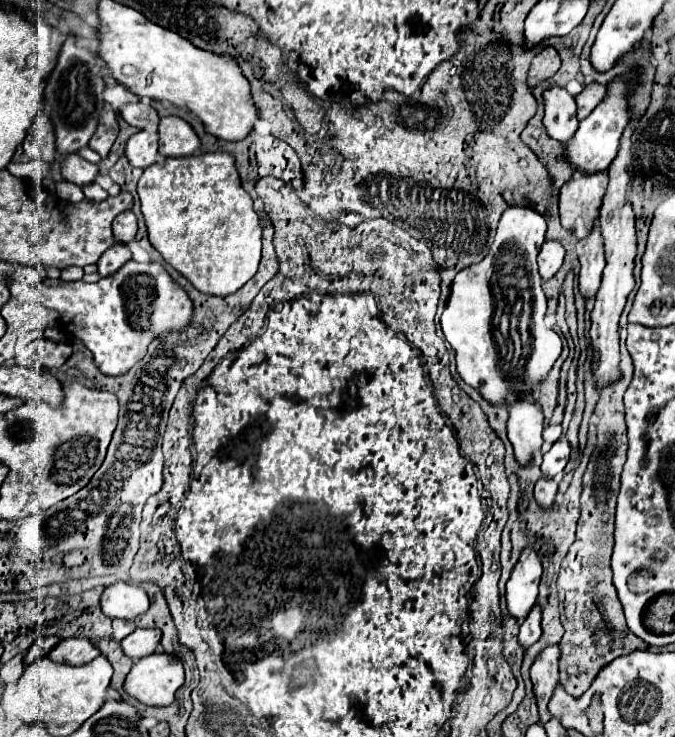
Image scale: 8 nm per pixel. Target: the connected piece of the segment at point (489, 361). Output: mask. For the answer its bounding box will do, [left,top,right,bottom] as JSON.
[440,207,564,407]

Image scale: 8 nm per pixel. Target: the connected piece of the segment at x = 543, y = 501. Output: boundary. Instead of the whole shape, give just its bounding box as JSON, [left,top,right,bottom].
[534,477,558,509]

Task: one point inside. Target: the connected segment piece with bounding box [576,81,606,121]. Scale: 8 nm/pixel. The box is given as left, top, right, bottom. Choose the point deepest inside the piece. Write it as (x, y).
(593, 93)

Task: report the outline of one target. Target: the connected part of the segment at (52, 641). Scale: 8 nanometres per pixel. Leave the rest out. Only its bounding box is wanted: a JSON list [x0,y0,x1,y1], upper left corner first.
[26,637,62,665]

